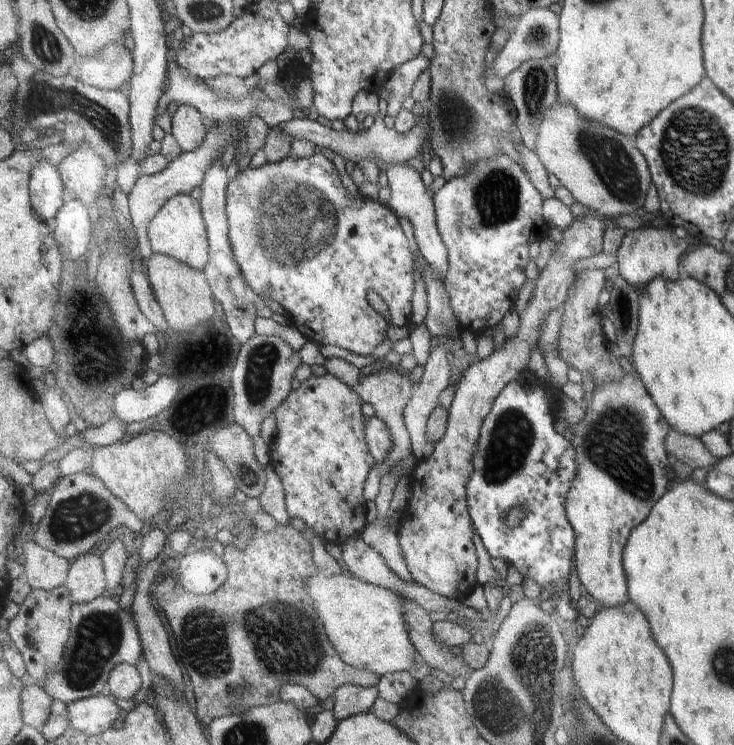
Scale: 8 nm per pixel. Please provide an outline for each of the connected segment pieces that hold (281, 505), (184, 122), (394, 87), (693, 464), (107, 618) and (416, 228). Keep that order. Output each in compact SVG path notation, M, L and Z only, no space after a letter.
M263 463L265 470L267 470L268 481L265 487L265 492L261 494L259 504L263 506L263 510L274 517L277 522L287 524L291 517L286 505L286 494L281 478L277 476L273 470L272 464Z
M181 104L172 116L173 132L185 153L203 146L208 126L204 114L191 104Z
M419 55L412 61L402 64L395 71L392 71L388 82L384 87L389 90L389 100L387 101L387 114L396 117L401 110L402 100L410 96L410 87L421 76L421 73L430 67L430 60Z
M669 430L663 440L665 452L673 454L676 460L689 466L689 468L711 468L716 458L705 448L699 438L679 434L675 430Z
M105 594L87 604L73 604L68 642L63 662L49 674L44 688L54 701L59 700L66 705L106 693L112 670L123 663L137 666L143 653L133 611L125 610L119 601Z
M409 164L386 165L385 171L391 192L391 198L386 205L392 208L398 217L404 217L409 220L420 254L443 278L447 277L447 274L449 274L447 247L438 229L435 202L433 202L433 197L429 194L429 188L421 180L421 173L417 172Z

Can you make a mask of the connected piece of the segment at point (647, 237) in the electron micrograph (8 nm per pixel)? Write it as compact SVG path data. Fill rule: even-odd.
M667 224L663 228L654 228L649 225L641 230L629 230L615 252L615 260L618 264L618 275L625 284L631 288L643 290L649 280L655 276L661 276L665 280L677 280L680 276L679 256L685 250L686 242L677 230L670 228Z

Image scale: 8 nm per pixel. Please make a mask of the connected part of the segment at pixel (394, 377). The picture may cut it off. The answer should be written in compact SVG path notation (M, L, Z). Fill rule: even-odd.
M382 369L375 374L367 375L360 380L357 386L351 386L355 390L361 400L370 403L374 407L376 416L384 420L389 426L389 432L393 436L393 452L389 452L389 460L385 460L384 465L377 465L380 474L384 474L389 468L399 466L403 460L407 460L409 456L413 455L412 437L409 434L408 425L405 422L405 408L409 404L409 400L413 398L413 391L415 385L409 382L409 378L404 373L394 369Z

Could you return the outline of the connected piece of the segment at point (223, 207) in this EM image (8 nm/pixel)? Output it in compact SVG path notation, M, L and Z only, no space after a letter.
M221 150L221 156L219 158L215 158L215 162L213 162L213 166L207 170L205 174L205 180L203 180L203 184L200 186L202 190L202 198L200 202L202 204L202 211L204 212L204 219L206 222L206 227L208 228L208 238L210 242L209 249L209 262L208 266L205 267L205 276L208 277L208 282L212 286L212 291L215 296L218 298L218 302L222 304L222 308L226 314L226 322L230 327L230 332L233 336L234 341L236 341L239 345L247 342L250 338L255 336L256 332L256 320L258 319L257 312L257 294L253 292L253 288L249 286L245 275L243 274L243 270L239 266L239 262L237 262L237 257L235 256L235 251L233 250L233 244L231 244L231 235L229 234L230 224L227 214L227 190L229 186L229 179L227 178L226 168L222 165L222 154L223 150Z

